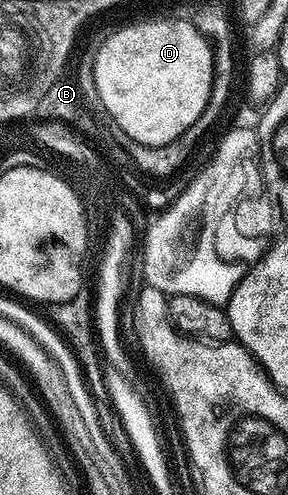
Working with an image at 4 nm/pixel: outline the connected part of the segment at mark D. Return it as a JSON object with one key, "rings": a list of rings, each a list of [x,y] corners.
{"rings":[[[130,22],[127,27],[118,26],[113,29],[113,39],[109,39],[109,43],[105,43],[105,51],[101,51],[101,55],[97,58],[97,83],[99,84],[99,94],[105,95],[103,105],[106,107],[107,113],[119,123],[119,128],[123,129],[127,136],[138,143],[152,147],[167,145],[167,141],[175,141],[175,137],[179,137],[188,127],[195,125],[199,113],[203,113],[209,100],[213,77],[213,49],[209,46],[208,41],[201,36],[199,29],[191,23],[153,23],[142,27],[140,24]]]}

